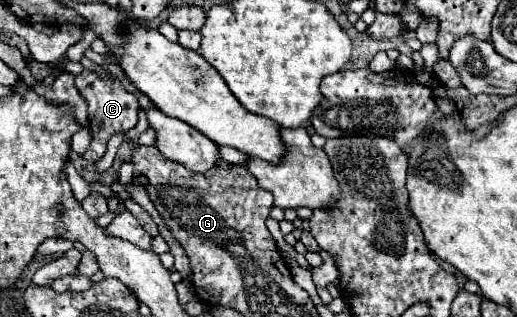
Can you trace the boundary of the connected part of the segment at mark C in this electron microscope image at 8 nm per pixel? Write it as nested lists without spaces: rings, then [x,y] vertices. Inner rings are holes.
[[[84,70],[80,76],[76,76],[76,88],[88,102],[88,120],[90,120],[90,132],[92,132],[92,142],[90,142],[88,150],[84,152],[84,158],[96,162],[104,156],[106,142],[110,140],[110,136],[114,132],[120,132],[120,130],[126,132],[136,126],[140,104],[138,104],[136,96],[126,92],[118,80],[114,80],[114,78],[102,80],[100,76],[96,76],[94,72],[88,72],[88,70]]]

